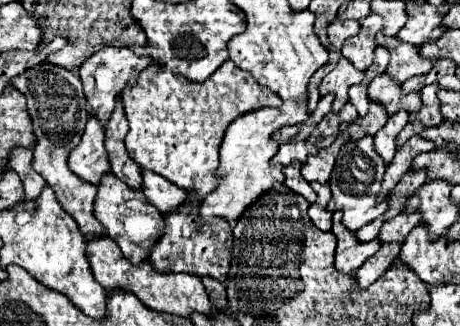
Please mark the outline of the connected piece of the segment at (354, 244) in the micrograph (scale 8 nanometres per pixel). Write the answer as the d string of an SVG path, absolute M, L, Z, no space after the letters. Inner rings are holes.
M336 211L334 213L334 225L332 225L332 233L338 239L338 247L336 247L336 269L340 273L352 273L354 269L358 269L370 255L374 255L380 247L382 241L380 239L372 239L368 243L358 241L356 233L346 229L342 223L342 213Z

